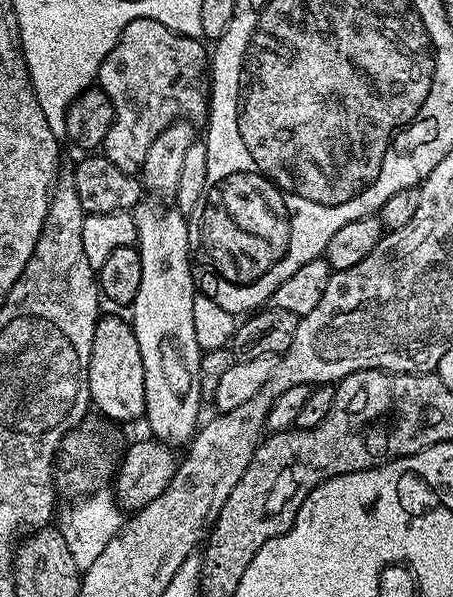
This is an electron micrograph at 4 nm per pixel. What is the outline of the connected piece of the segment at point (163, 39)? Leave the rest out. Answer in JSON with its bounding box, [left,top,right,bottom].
[98,19,210,175]

